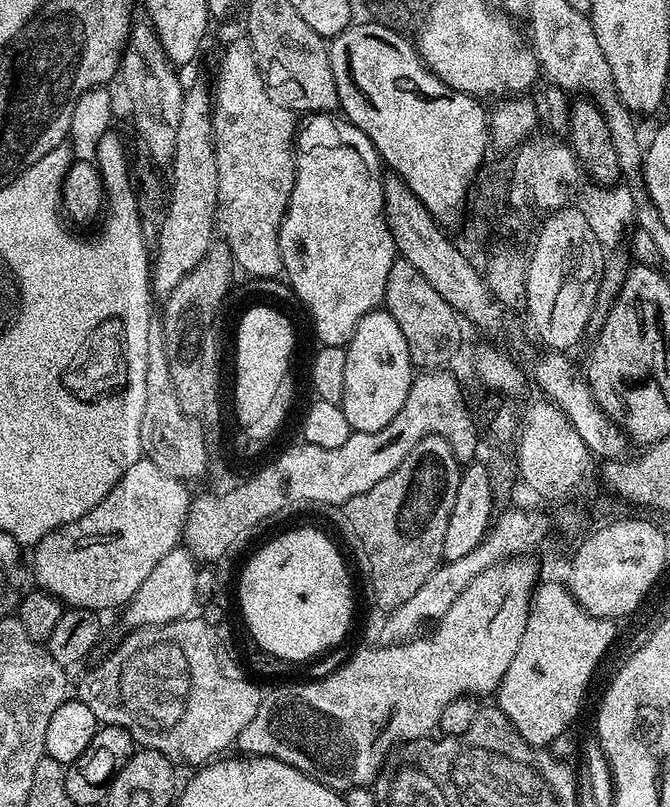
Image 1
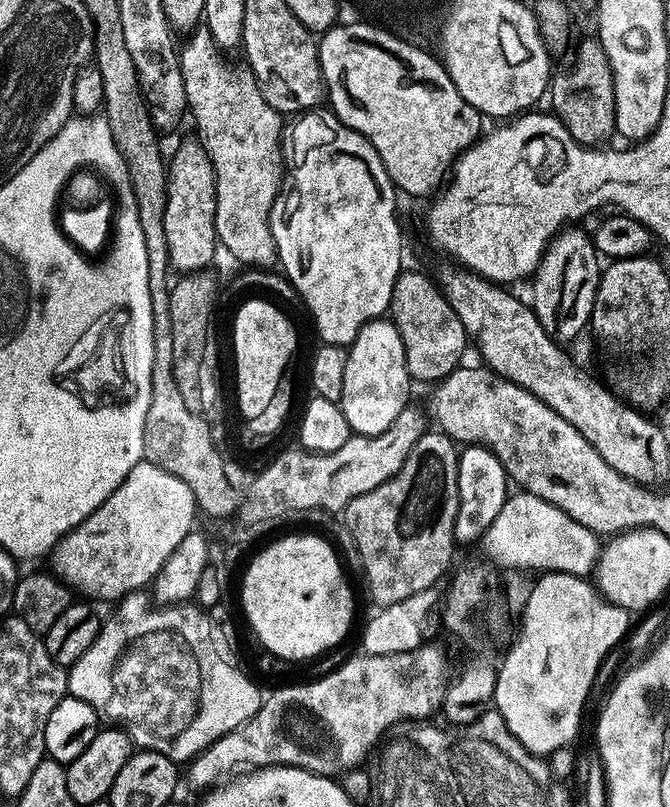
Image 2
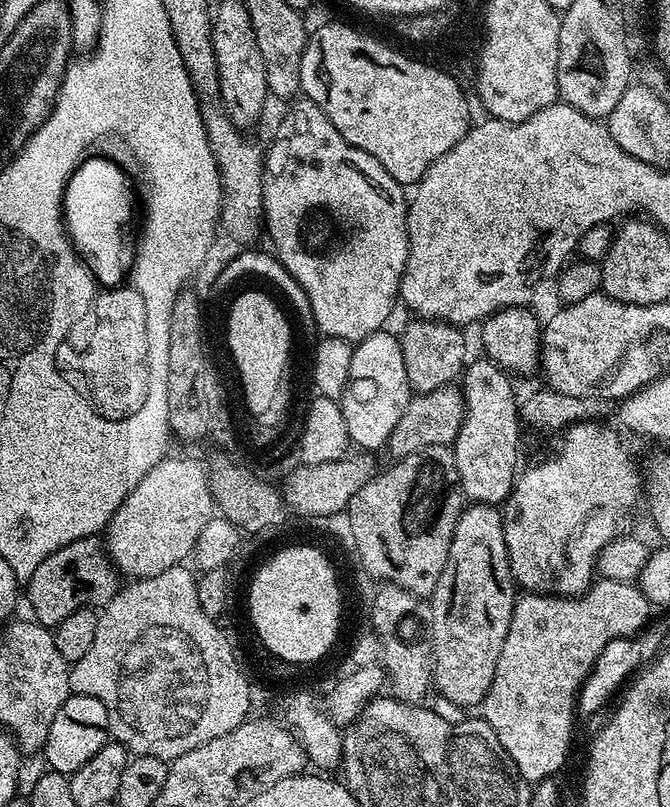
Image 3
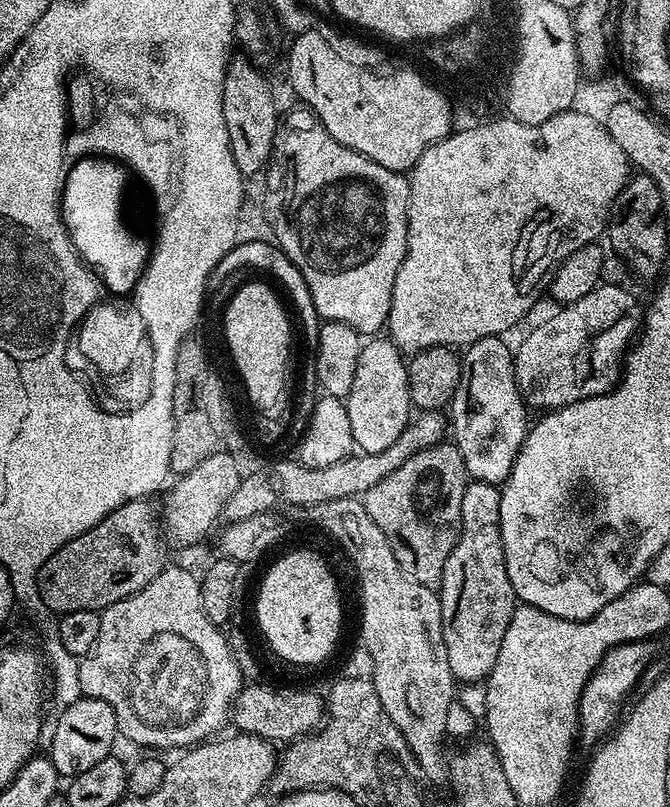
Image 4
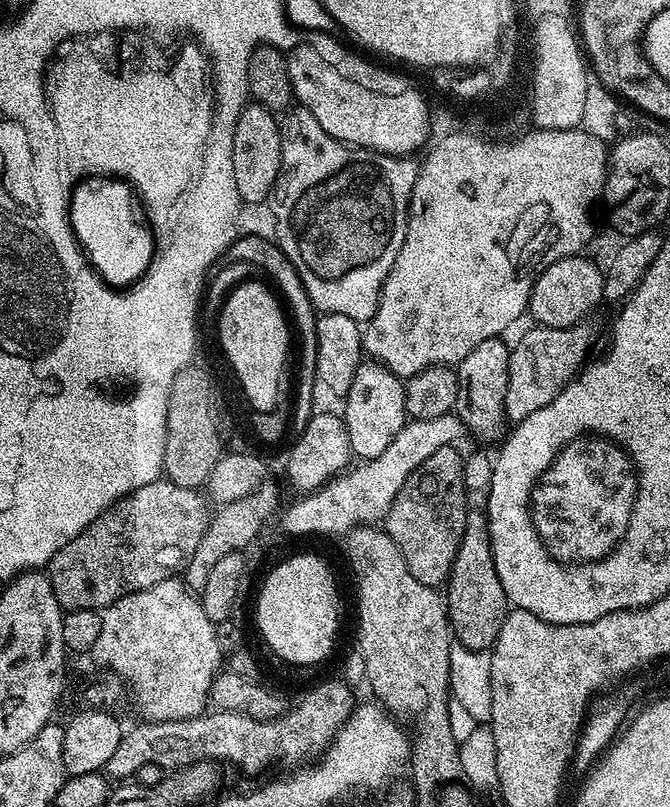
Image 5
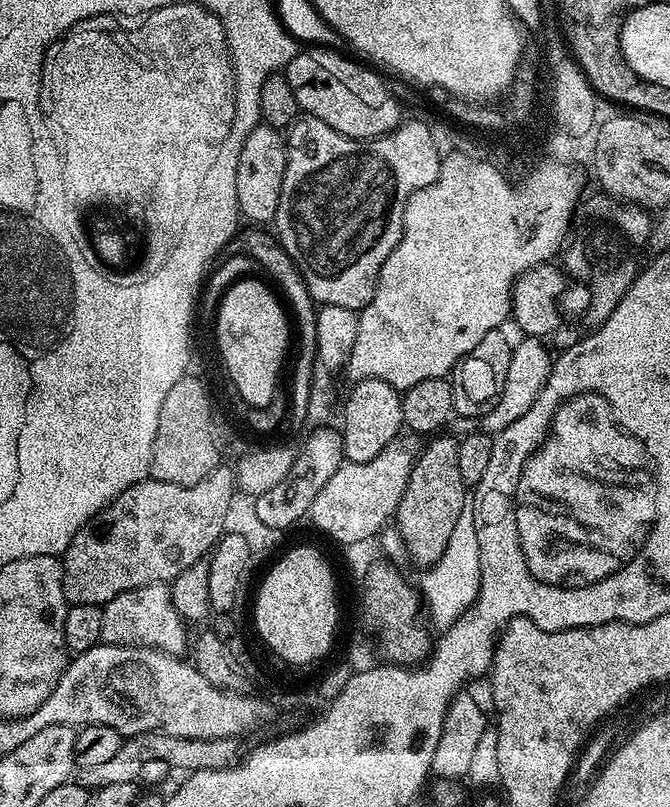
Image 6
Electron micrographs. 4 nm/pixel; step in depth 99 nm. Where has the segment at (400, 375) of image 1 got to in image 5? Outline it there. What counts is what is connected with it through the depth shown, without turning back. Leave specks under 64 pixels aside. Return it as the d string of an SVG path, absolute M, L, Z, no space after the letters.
M360 363L354 374L354 382L350 382L348 395L343 397L342 400L342 404L344 404L342 415L346 426L346 434L350 434L353 457L359 458L361 461L373 460L378 458L378 454L382 454L382 450L386 450L386 446L390 446L390 442L394 442L394 434L398 434L398 430L402 430L402 426L406 423L406 413L402 403L404 386L405 381L394 375L385 364Z

